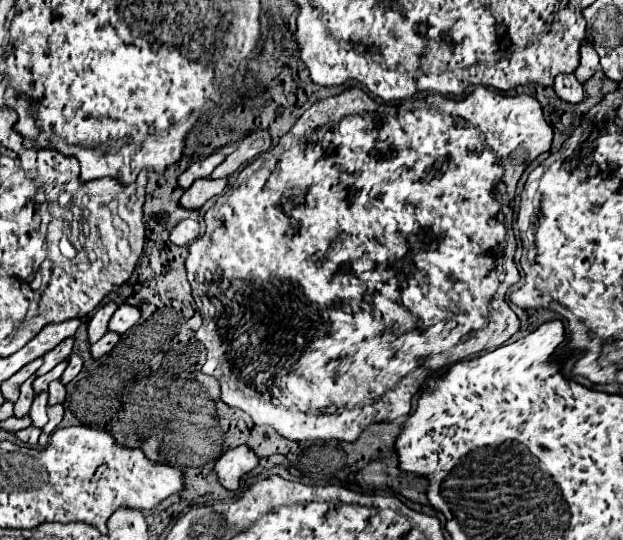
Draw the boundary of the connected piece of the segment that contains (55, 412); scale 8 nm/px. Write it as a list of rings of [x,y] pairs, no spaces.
[[[61,404],[51,406],[51,408],[47,410],[47,416],[49,416],[49,422],[43,426],[41,438],[39,438],[39,444],[41,444],[41,446],[47,442],[47,438],[51,436],[51,432],[53,432],[53,430],[59,426],[59,422],[63,420],[63,406],[61,406]]]

